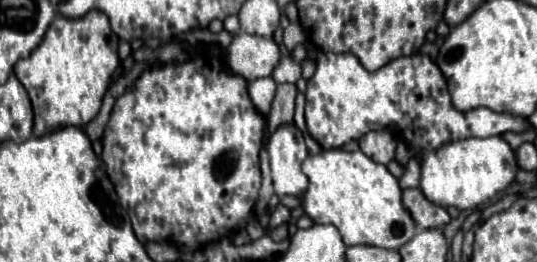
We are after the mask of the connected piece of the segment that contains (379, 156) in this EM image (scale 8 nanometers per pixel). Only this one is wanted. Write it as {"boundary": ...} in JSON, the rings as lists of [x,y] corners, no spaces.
{"boundary":[[[375,130],[365,134],[359,140],[359,148],[363,154],[373,158],[379,164],[387,164],[395,158],[395,148],[397,148],[397,138],[389,130]]]}

